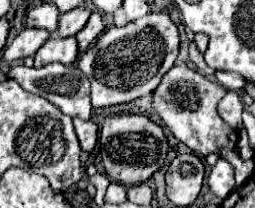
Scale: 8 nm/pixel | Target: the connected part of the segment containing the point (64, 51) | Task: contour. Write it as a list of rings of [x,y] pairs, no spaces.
[[[51,36],[35,54],[35,66],[45,66],[51,62],[61,62],[61,64],[73,64],[79,56],[77,40],[75,38],[65,38],[61,40],[59,36]]]

